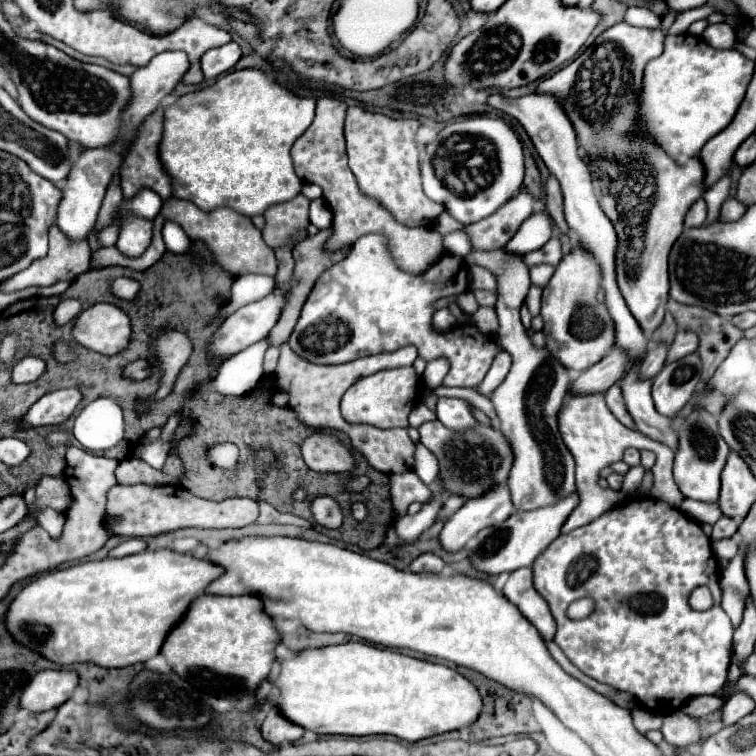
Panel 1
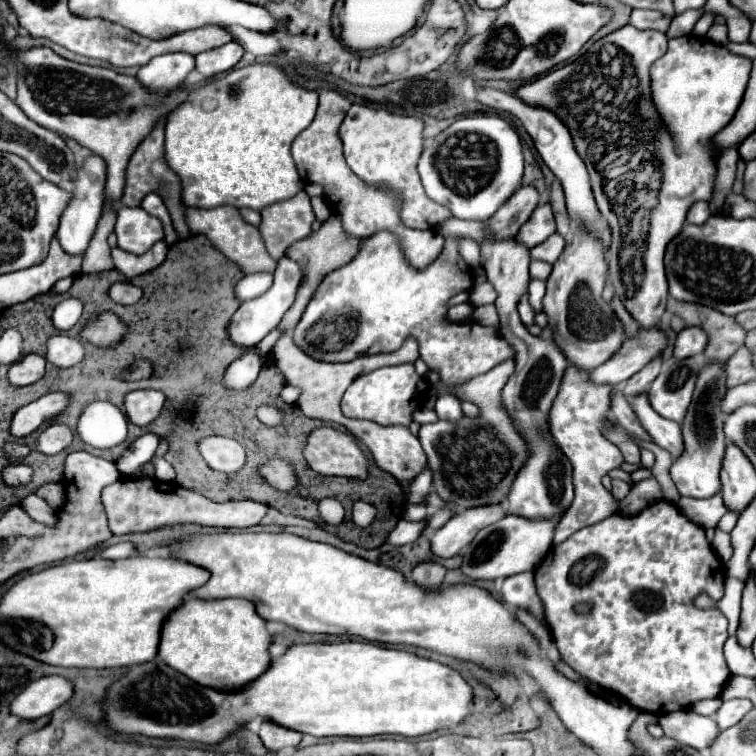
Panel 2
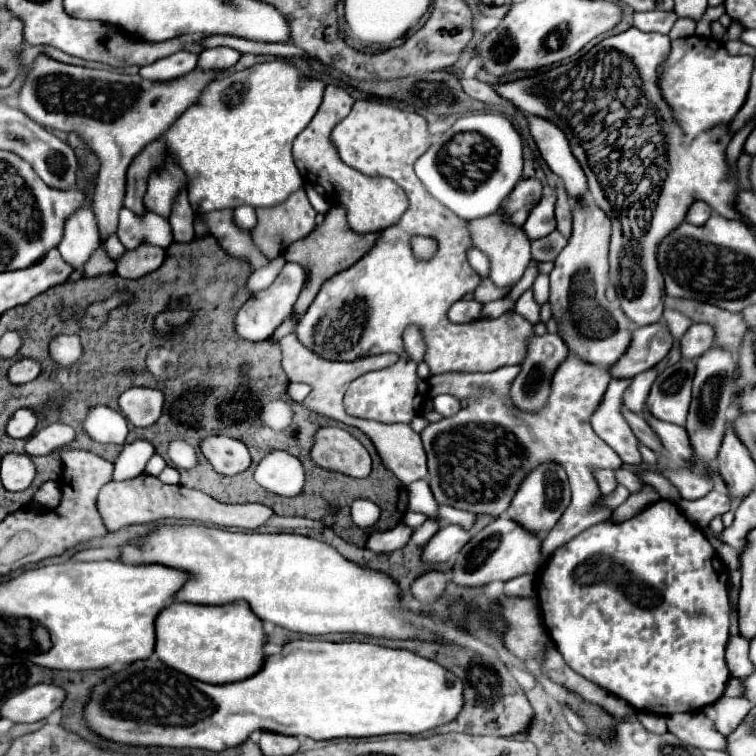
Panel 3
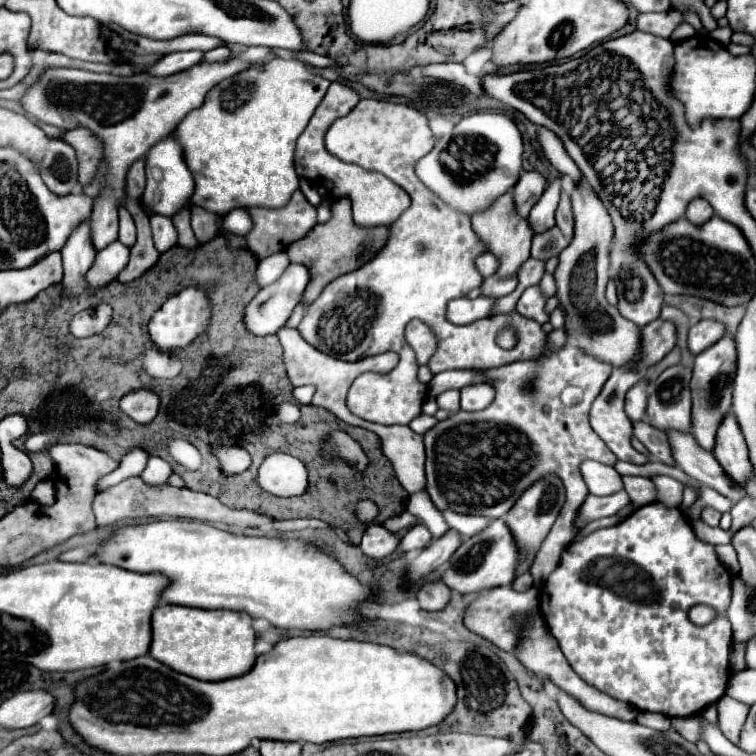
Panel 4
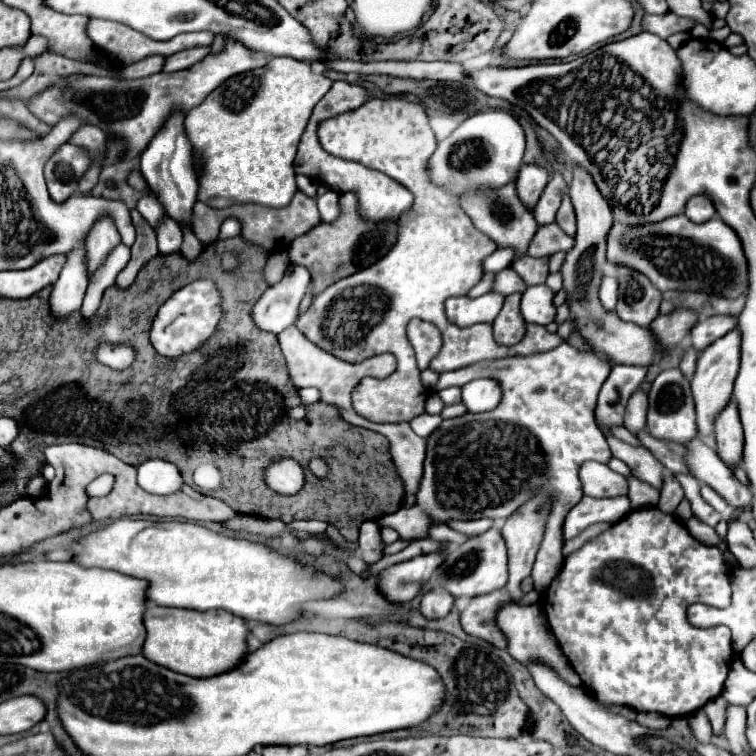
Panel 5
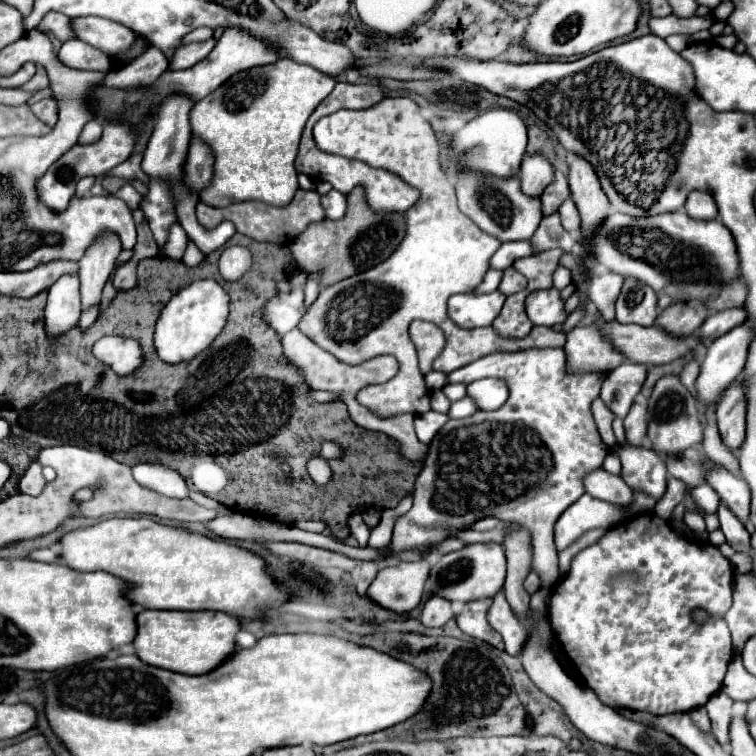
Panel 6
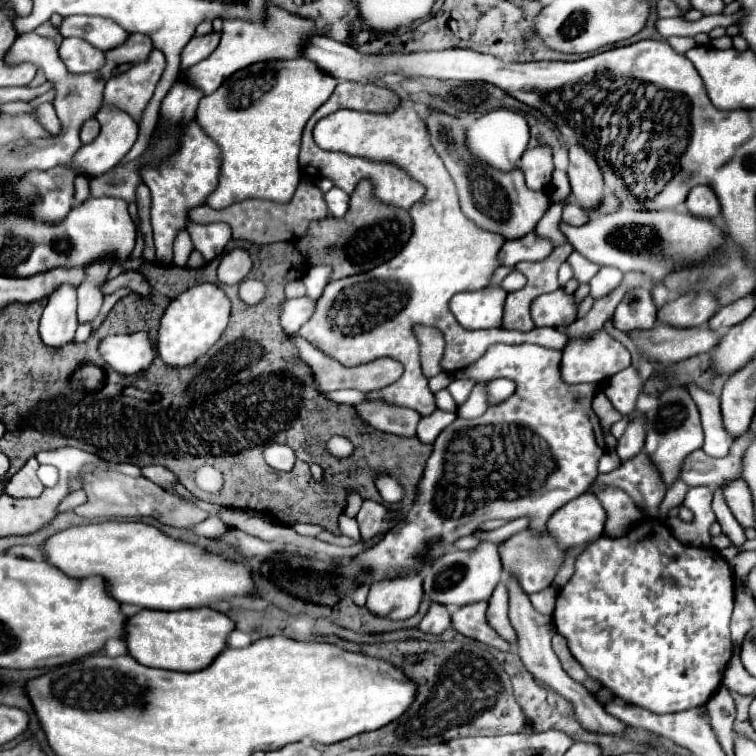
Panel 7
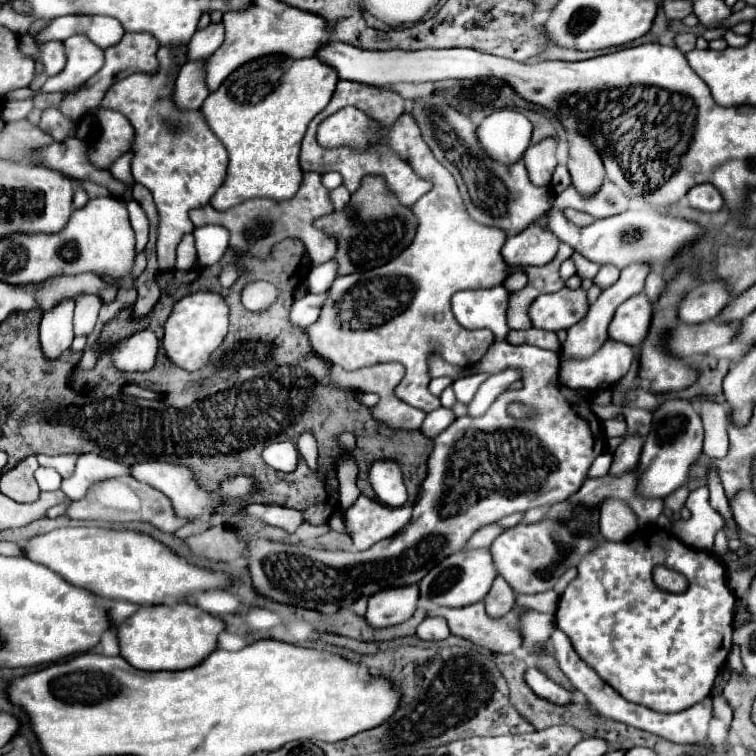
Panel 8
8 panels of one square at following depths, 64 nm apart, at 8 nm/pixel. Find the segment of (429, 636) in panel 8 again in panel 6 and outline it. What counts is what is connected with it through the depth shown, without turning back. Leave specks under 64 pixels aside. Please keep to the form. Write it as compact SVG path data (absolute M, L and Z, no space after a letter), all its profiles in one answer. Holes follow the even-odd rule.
M432 596L424 610L422 610L422 616L420 616L420 622L428 628L440 628L444 626L448 620L452 620L454 614L452 614L452 608L450 608L450 602L448 600L442 600L438 596Z

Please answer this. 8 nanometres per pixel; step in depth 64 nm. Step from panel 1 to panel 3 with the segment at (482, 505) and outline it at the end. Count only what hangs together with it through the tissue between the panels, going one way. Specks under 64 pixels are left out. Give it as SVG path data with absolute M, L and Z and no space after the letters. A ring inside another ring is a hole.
M480 516L478 518L478 522L476 522L476 526L472 528L472 530L464 530L464 528L460 528L460 526L452 526L452 524L448 524L448 526L444 526L444 528L440 528L434 536L432 536L432 540L424 546L424 550L422 550L422 562L448 562L450 558L454 558L456 554L458 554L458 550L462 550L462 546L476 534L476 532L480 532L486 524L488 524L488 520L490 520L490 516Z

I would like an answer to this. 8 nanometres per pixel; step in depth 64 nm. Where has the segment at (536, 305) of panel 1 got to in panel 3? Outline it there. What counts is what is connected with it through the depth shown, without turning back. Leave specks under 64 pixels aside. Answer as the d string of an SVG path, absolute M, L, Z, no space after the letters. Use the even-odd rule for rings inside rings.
M540 274L538 280L536 280L534 286L532 286L532 290L534 290L534 298L536 298L538 304L544 304L544 302L548 300L548 296L550 296L550 294L548 294L548 292L550 292L548 288L550 288L550 280L548 280L548 276L546 276L546 274Z

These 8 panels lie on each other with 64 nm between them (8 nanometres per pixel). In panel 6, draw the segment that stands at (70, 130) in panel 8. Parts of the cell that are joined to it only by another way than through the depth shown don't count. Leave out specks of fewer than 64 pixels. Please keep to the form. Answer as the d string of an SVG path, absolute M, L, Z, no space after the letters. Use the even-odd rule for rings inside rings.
M46 98L46 100L40 100L36 104L30 106L30 110L34 112L36 118L40 118L46 126L54 128L58 121L58 106L56 106L56 100L54 98Z

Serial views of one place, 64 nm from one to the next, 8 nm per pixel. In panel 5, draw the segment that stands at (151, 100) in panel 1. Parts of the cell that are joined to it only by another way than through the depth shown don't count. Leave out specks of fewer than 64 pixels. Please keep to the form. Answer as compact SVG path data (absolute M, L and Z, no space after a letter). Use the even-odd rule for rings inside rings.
M196 46L196 48L188 48L188 50L182 50L182 52L176 52L174 56L166 58L164 72L190 68L190 66L194 66L196 62L200 62L208 54L210 54L210 46Z

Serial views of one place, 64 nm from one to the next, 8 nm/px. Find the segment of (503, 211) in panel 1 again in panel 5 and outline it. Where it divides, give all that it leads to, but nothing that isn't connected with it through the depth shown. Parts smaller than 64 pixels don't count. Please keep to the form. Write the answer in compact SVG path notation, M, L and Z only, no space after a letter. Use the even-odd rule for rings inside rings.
M522 164L518 180L516 180L518 196L522 196L522 200L526 204L530 204L530 208L536 206L536 202L542 196L548 180L550 180L550 174L544 166L540 166L540 164Z

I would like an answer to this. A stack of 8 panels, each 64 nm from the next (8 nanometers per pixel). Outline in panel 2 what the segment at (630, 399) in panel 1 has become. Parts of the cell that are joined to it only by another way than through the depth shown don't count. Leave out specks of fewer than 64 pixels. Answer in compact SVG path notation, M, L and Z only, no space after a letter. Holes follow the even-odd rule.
M646 394L642 396L634 396L634 400L630 400L634 412L638 414L642 426L646 428L646 432L650 432L652 440L668 450L672 454L672 458L676 460L682 452L684 452L684 438L682 438L682 428L680 424L674 424L672 420L666 420L662 416L658 416L652 408L650 402L646 400Z

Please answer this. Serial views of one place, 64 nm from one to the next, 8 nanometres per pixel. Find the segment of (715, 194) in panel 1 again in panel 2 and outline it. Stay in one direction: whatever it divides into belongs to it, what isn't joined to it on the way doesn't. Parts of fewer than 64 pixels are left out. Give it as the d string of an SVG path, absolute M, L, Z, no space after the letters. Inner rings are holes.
M730 146L726 150L722 150L720 160L718 160L718 178L716 178L716 198L710 202L712 212L720 212L722 204L724 204L724 196L730 192L732 182L734 182L734 174L736 174L736 162L740 160L738 154L738 146Z

